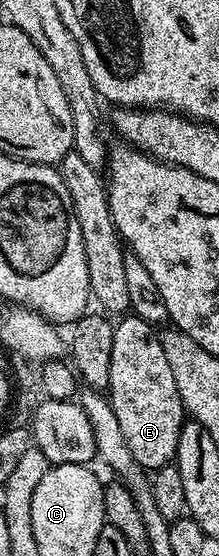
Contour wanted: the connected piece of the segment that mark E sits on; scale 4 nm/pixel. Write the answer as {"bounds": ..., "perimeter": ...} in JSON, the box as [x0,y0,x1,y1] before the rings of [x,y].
{"bounds":[107,314,185,470],"perimeter":[[[134,314],[124,315],[120,320],[123,321],[118,321],[113,330],[113,358],[107,383],[109,399],[121,425],[121,434],[125,434],[129,454],[133,454],[144,470],[154,470],[174,461],[185,409],[169,358],[165,358],[160,333]]]}

